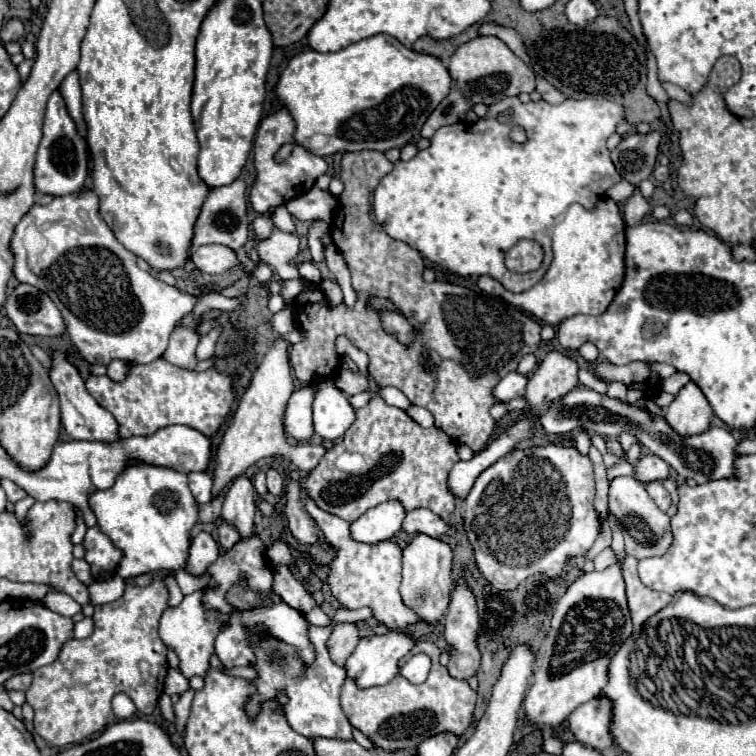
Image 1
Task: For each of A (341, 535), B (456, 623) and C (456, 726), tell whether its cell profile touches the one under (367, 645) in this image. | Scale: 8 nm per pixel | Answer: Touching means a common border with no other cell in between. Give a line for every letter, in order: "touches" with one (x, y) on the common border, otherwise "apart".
A: touches (396, 628)
B: apart
C: touches (371, 686)

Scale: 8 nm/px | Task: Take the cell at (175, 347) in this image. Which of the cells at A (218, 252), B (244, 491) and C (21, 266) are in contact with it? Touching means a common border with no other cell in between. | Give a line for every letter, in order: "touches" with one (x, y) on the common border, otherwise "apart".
A: apart
B: apart
C: touches (168, 341)

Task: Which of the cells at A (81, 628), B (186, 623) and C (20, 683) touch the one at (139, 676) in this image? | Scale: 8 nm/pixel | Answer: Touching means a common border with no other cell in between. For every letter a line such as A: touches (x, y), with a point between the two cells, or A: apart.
A: touches (92, 631)
B: touches (157, 630)
C: touches (30, 683)

